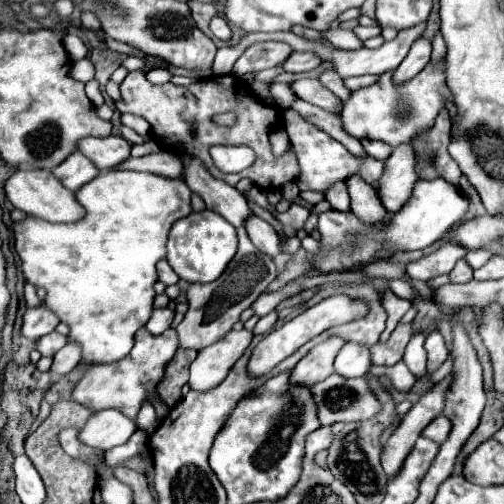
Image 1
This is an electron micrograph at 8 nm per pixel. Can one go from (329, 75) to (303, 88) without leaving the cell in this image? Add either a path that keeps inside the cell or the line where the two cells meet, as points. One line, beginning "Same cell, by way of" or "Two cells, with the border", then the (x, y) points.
Two cells, with the border (318, 78), (323, 87), (332, 91), (333, 95), (336, 95), (342, 101), (342, 105)

